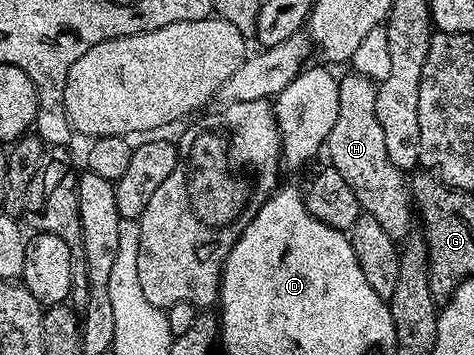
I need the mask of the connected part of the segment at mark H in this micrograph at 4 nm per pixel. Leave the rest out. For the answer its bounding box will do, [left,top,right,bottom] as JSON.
[326,72,414,240]

